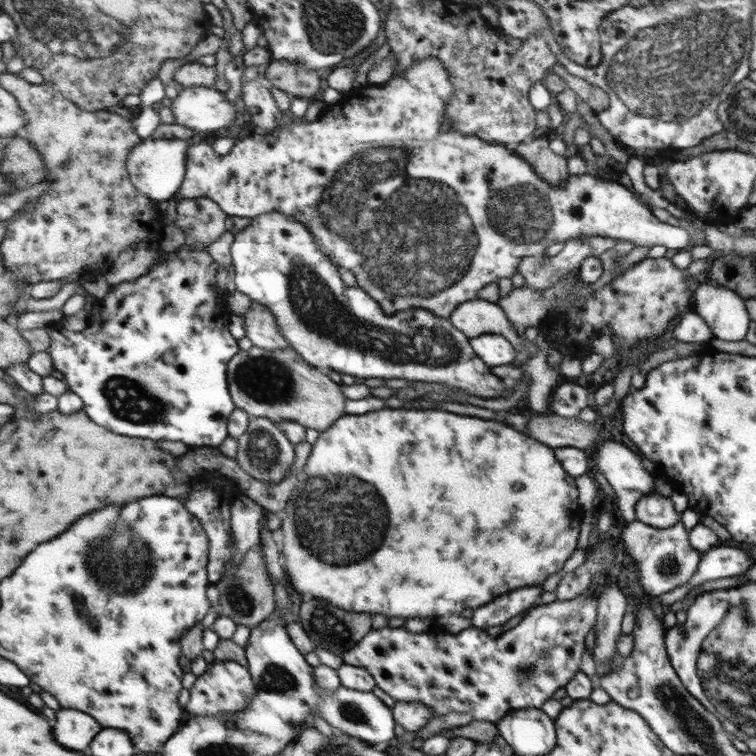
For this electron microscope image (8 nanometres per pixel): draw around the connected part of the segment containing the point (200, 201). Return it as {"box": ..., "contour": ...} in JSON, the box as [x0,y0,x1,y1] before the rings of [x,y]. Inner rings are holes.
{"box":[177,198,230,244],"contour":[[[195,198],[195,199],[184,199],[178,203],[177,208],[177,221],[183,232],[186,234],[187,240],[195,240],[204,244],[216,242],[220,240],[224,234],[228,232],[228,218],[230,215],[224,212],[224,209],[218,204],[218,202],[209,198]]]}

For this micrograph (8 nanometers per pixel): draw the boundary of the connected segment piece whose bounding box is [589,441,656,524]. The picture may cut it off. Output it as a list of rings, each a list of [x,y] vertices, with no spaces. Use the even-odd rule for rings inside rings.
[[[604,441],[600,442],[598,447],[591,451],[589,458],[591,459],[591,466],[596,466],[594,469],[600,470],[614,489],[618,501],[617,505],[621,510],[621,516],[627,522],[626,524],[636,521],[635,508],[637,502],[645,494],[656,492],[655,476],[652,476],[644,467],[644,464],[640,461],[640,455],[634,453],[622,443]]]

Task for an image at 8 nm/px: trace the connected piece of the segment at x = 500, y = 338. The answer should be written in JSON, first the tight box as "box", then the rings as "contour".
{"box":[470,334,518,367],"contour":[[[482,334],[470,342],[475,353],[490,367],[511,364],[517,359],[518,352],[503,335]]]}

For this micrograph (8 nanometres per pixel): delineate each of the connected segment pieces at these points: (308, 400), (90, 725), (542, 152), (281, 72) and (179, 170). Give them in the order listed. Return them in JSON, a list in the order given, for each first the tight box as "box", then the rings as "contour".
[{"box":[229,347,347,433],"contour":[[[252,347],[241,350],[229,365],[232,396],[236,406],[244,411],[247,418],[266,418],[274,423],[294,421],[319,433],[330,429],[340,418],[347,416],[347,400],[342,387],[334,383],[324,369],[313,367],[294,349],[264,350]]]},{"box":[56,710,102,750],"contour":[[[60,710],[56,724],[56,738],[60,744],[72,750],[88,750],[94,738],[102,732],[102,724],[91,714],[82,710]]]},{"box":[515,138,573,185],"contour":[[[548,138],[532,139],[532,142],[518,144],[515,149],[516,154],[527,159],[539,175],[552,185],[559,185],[573,175],[568,170],[569,154],[556,154],[550,148]]]},{"box":[265,59,322,99],"contour":[[[286,59],[273,60],[265,67],[265,80],[287,92],[290,97],[308,99],[320,90],[322,80],[316,70],[304,70],[301,64]]]},{"box":[130,139,192,202],"contour":[[[144,139],[142,144],[135,146],[130,156],[131,179],[144,194],[156,201],[167,202],[175,198],[186,180],[192,145],[188,139]]]}]

